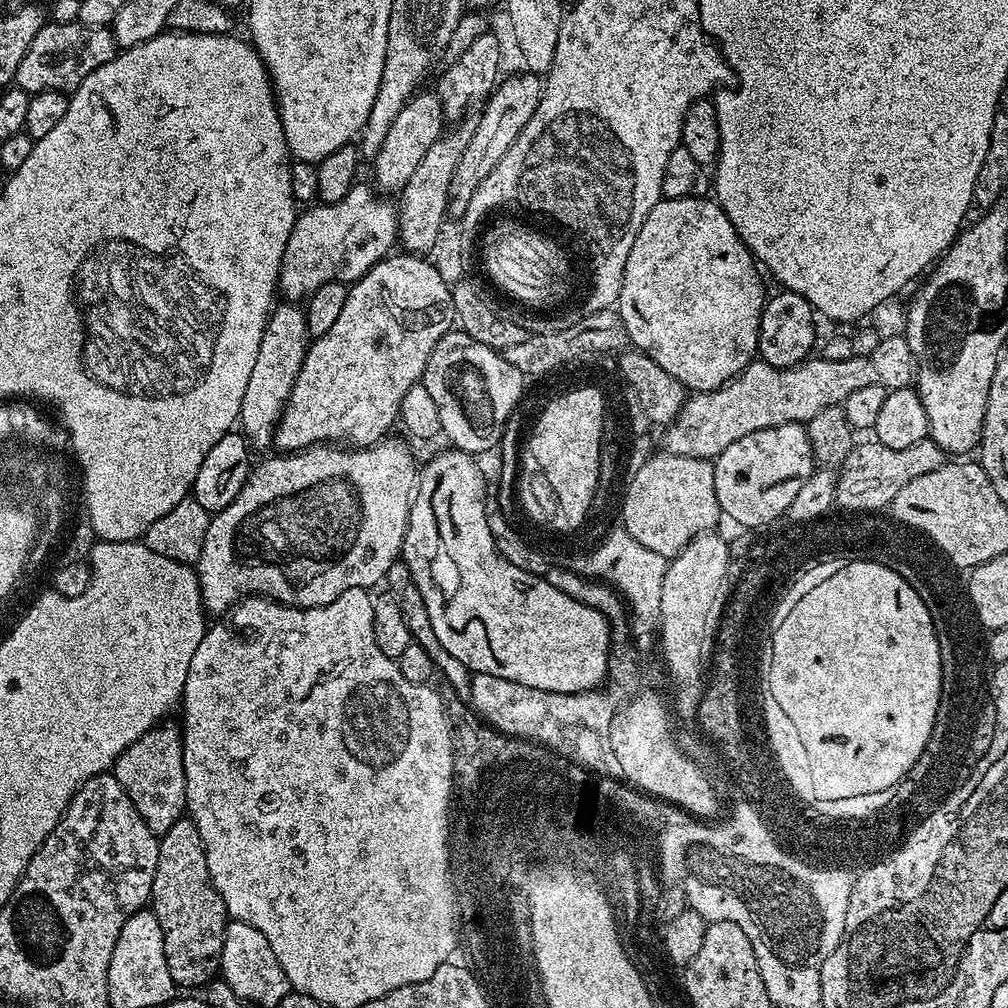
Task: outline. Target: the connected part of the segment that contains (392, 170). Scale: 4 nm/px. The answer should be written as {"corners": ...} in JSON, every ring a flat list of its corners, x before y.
{"corners":[[432,90,424,91,417,91,416,95,408,99,406,106,398,110,398,118,394,118,378,154,371,161,372,172,376,175,375,187,381,193,399,193,406,182,410,182,410,177,418,167,418,162,422,162,426,150,430,150,430,146,434,146,436,139,445,131,446,121,439,96]]}

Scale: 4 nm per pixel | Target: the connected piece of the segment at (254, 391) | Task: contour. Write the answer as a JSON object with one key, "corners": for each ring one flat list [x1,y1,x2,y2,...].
{"corners":[[280,302,273,307,268,318,262,346,258,346,258,359,250,374,250,383,246,385,246,394,242,394,238,421,243,435,253,449,273,447,276,423,284,413,284,401,290,398,290,390,294,390,294,382,298,378,298,372,302,370,304,356,308,353,310,337,304,314,305,309,299,303]]}

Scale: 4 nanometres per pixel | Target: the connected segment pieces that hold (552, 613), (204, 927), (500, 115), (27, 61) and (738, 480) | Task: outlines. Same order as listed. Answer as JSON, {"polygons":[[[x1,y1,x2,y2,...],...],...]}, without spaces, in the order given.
{"polygons":[[[447,450,440,452,428,465,421,467,414,489,408,525,404,535,404,547,402,549,402,564,408,567,410,582,418,586,418,594,422,594,422,602,426,602,426,614,430,614,430,626,434,626,434,638,442,642,442,646,449,654,454,654,463,666,466,666,472,674,482,673,493,675,494,678,509,679,510,682,521,683,522,686,533,687,534,690,548,692,586,692,599,689,605,683,609,675,610,649,612,648,612,626,607,616,598,611,594,606,578,602,578,598,570,598,562,590,550,586,550,582,544,576,535,576,526,570,518,570,514,562,506,562,502,554,495,546,495,536,487,525,486,518,486,482,482,473,478,470,478,462,475,455,459,450]],[[181,818,170,826,159,837,158,866,152,883,150,897,150,911,158,918,164,935,164,949,166,950,166,966,170,966,170,978,181,989,196,990,199,986,207,986,217,979,220,971,220,955,224,931,230,919,224,899,214,890,210,882,210,870,206,866,206,850,202,842,202,834,198,834,198,826,191,818]],[[519,70,513,76,505,75,497,83,491,96,484,101,474,120,474,134,470,134,470,142,458,158,458,167,454,170,454,178,450,181,450,196,448,199,448,214,462,215,466,212,466,206,470,206,470,198,474,198,474,190,482,186,482,178,502,162,506,150,514,146,518,134,530,122,534,110,538,110,538,102,542,91,542,80,535,72]],[[46,22,42,30,38,30,34,42,30,42,30,50,18,65,15,87,29,94,54,90,71,94,78,85,98,66,106,66,118,54,116,39,112,36,111,27,89,28,79,22,74,24,53,24]],[[783,424,758,430,754,434,746,434,746,438,738,438,738,442,726,446,726,450,715,457,714,494,718,494,718,502,724,502,724,496,756,494,758,486,772,484,784,476,804,474,806,470,814,470,814,461,805,425]]]}

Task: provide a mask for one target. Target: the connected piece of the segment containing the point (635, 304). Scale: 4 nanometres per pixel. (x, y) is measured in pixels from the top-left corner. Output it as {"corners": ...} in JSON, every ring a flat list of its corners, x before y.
{"corners":[[661,198,646,214,646,222,642,222,642,230,638,230,638,238,634,238,634,246,630,246,630,258,626,258,626,270,622,274,622,290,618,301,618,311,622,322,626,326,629,345,635,351,645,352,670,378,678,378,678,382,685,390,692,392,712,392,715,388,721,388,728,380,732,380,741,372,747,364,752,363,758,356,758,338,760,337,760,319,766,303,766,291,760,281,761,269,752,258,752,252,742,242,742,238,734,230,730,218,722,211,719,204,712,198,678,198,666,200]]}

